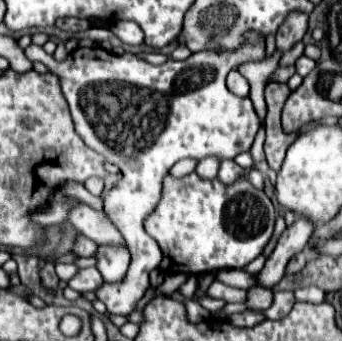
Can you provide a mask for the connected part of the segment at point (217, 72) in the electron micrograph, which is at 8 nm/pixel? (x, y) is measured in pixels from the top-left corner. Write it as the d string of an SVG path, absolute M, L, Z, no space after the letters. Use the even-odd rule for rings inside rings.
M249 31L237 49L199 51L185 61L167 59L163 65L149 65L131 53L113 55L101 47L79 47L61 63L33 43L25 53L29 59L47 65L47 69L59 77L61 93L75 121L75 131L87 147L107 157L107 161L117 165L123 173L121 183L117 183L103 201L107 217L121 231L131 251L131 265L125 279L101 283L95 295L105 303L107 313L127 317L145 295L149 273L157 269L163 259L159 245L143 229L143 219L159 203L161 183L167 171L185 157L203 159L215 155L219 159L233 159L249 151L257 135L259 117L251 99L233 95L225 85L225 77L245 61L265 59L265 39L261 33Z

